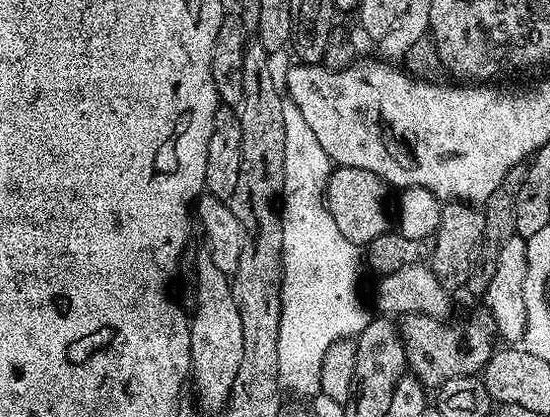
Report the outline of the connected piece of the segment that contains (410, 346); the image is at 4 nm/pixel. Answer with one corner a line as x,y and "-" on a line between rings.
480,308
477,314
470,315
464,326
452,321
421,314
406,314
399,319
400,338
408,357
407,369
411,377
417,378
426,388
439,388
446,380
458,376
479,375
493,356
498,335
487,309

